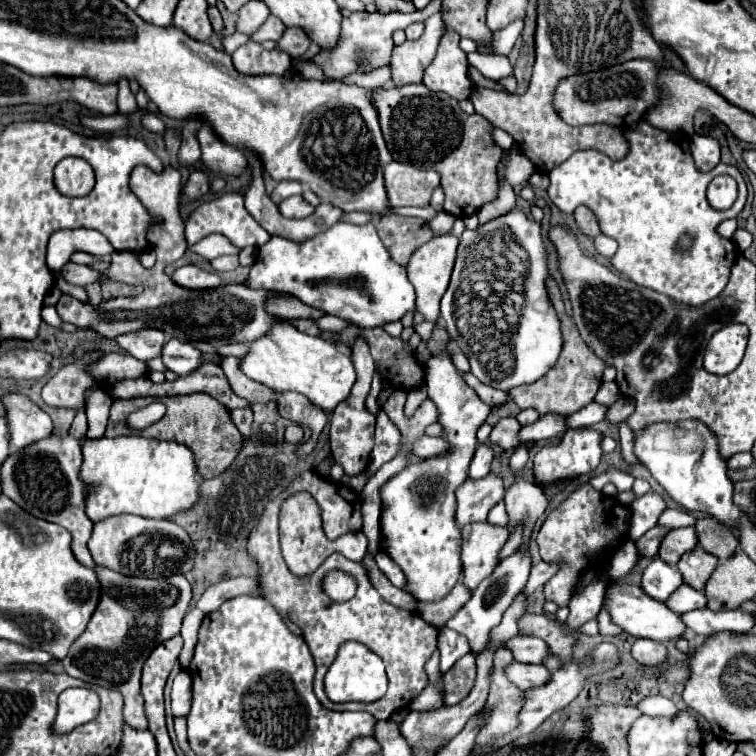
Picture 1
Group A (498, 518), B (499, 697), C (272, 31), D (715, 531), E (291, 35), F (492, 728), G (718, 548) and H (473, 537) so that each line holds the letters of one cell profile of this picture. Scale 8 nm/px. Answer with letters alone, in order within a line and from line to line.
A
B F
C
D G
E
H

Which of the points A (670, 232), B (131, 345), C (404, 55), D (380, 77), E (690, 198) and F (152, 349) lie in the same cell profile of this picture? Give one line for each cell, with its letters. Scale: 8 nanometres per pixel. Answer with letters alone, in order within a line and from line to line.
A E
B F
C
D

